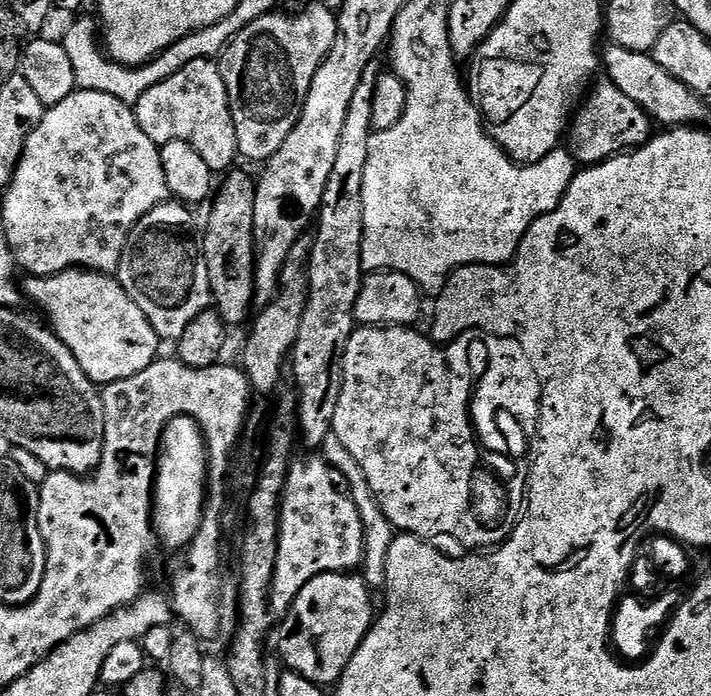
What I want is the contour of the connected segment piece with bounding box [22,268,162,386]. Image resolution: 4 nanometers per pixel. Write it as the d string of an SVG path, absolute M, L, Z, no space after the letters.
M67 268L65 272L53 276L28 276L25 281L25 284L24 281L22 284L23 295L27 299L29 296L44 311L43 319L70 350L70 354L74 354L78 366L82 366L82 370L92 379L93 384L103 386L122 382L122 378L134 378L134 374L142 374L146 366L158 359L159 352L156 351L162 347L161 341L156 338L144 340L146 318L142 310L134 306L130 294L126 294L115 275L93 272L86 268Z

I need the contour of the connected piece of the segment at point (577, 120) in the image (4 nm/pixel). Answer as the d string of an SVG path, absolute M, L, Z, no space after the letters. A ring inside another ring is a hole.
M601 80L601 84L593 83L583 97L570 121L570 131L566 136L566 147L580 166L601 164L612 156L641 148L654 135L654 121L644 113L642 106L626 98L626 94L622 94L622 90L618 90L618 86L614 86L611 80Z

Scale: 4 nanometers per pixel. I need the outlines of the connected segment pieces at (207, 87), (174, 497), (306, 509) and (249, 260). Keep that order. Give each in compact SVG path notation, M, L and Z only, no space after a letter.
M215 59L190 62L190 66L182 66L178 74L170 74L170 78L158 82L158 86L150 86L150 90L138 98L134 111L138 126L142 126L150 142L157 146L175 140L190 142L214 174L227 173L238 160L238 138L226 82Z
M176 416L160 436L160 450L156 457L156 483L152 489L152 530L157 541L168 548L183 550L196 537L204 517L206 485L208 483L208 450L200 424L189 416Z
M312 454L305 464L293 463L288 471L288 481L284 487L284 499L280 502L280 537L278 538L278 562L274 566L272 579L273 617L283 618L290 610L294 598L310 582L310 578L318 578L318 574L327 572L355 573L364 563L364 530L359 510L351 496L343 492L336 485L337 477L331 465L320 454Z
M232 170L223 177L224 185L219 185L214 199L211 201L212 213L208 216L208 229L202 232L202 255L204 265L210 278L212 291L212 304L214 309L228 326L240 324L249 319L253 311L253 294L255 290L255 276L253 270L256 266L256 243L254 242L254 194L256 193L256 180L248 177L244 172Z

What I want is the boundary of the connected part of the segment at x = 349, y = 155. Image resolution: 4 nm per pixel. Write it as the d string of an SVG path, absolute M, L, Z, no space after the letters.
M375 59L369 62L366 69L363 70L362 80L358 84L358 89L354 90L353 101L350 102L350 109L347 111L345 125L342 126L341 141L338 142L337 159L333 165L333 172L330 173L329 181L326 184L326 190L323 191L322 202L320 203L320 211L316 215L316 223L318 228L316 230L315 238L312 238L312 250L308 258L308 301L306 302L306 310L302 314L302 326L298 326L298 338L292 347L292 355L290 357L290 374L296 379L296 388L300 391L298 395L298 432L306 443L312 447L312 450L320 450L326 436L332 432L332 423L334 422L334 410L338 410L338 398L340 397L340 382L342 379L342 365L344 362L344 351L350 342L352 333L357 327L356 323L356 303L358 302L358 294L360 288L364 285L364 277L366 275L364 267L362 266L361 258L361 243L364 241L364 217L362 207L362 183L365 178L365 168L367 155L369 154L369 138L372 135L371 111L373 110L374 90L377 88L378 78L383 75L384 66L381 64L381 59Z

